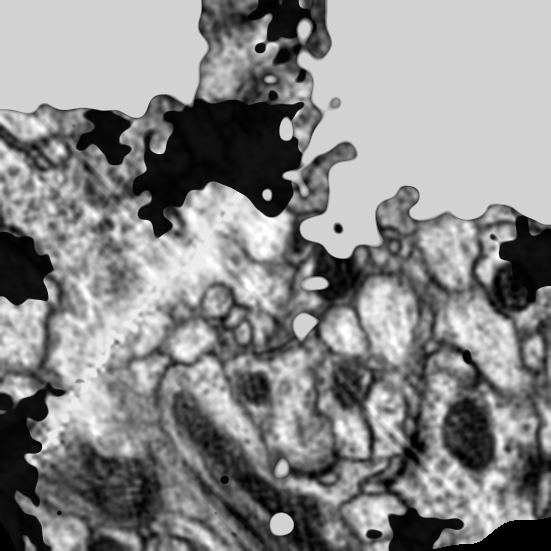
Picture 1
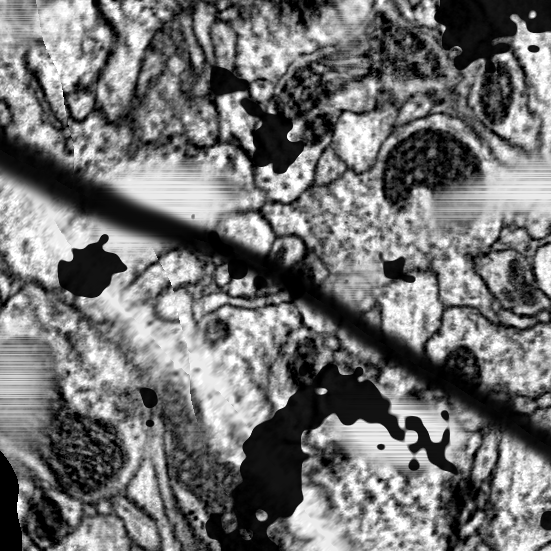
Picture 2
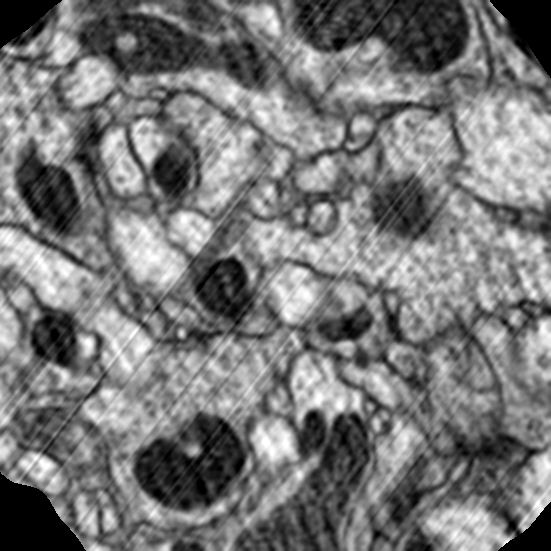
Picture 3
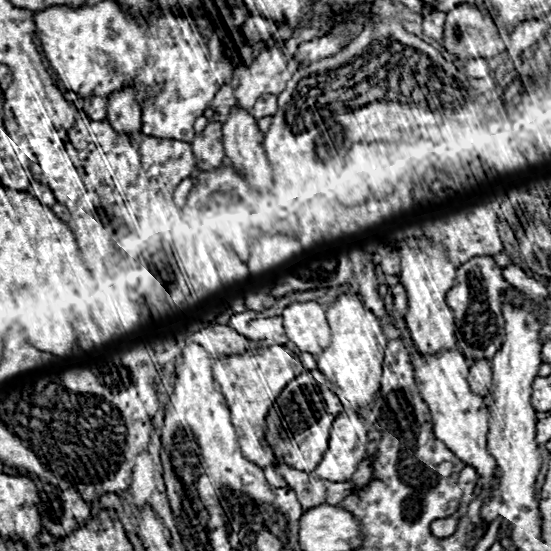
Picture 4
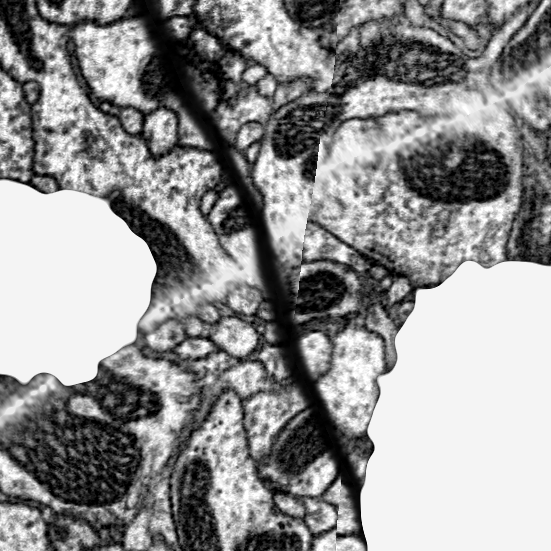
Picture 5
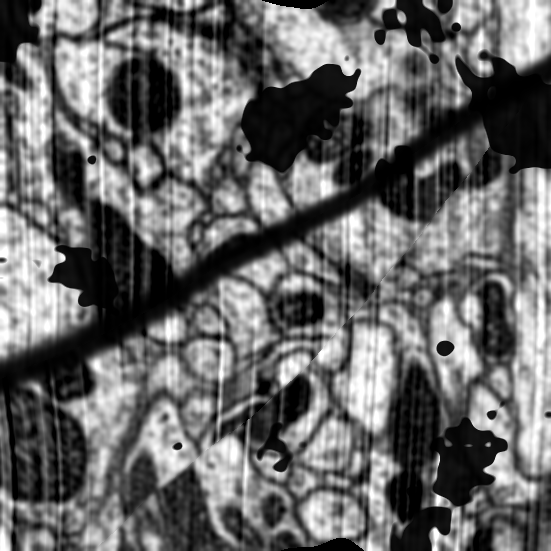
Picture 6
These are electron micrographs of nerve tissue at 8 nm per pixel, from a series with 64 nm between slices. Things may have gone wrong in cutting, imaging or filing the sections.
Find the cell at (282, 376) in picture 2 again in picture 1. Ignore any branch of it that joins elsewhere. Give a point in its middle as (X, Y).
(341, 382)

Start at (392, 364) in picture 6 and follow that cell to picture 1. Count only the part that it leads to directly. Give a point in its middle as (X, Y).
(386, 304)

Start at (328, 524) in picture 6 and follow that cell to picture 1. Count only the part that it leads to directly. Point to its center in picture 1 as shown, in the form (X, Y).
(371, 516)

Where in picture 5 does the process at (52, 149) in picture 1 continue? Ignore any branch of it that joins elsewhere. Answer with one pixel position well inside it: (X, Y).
(133, 121)

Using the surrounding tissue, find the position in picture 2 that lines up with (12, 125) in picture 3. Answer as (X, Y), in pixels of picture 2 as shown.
(391, 512)

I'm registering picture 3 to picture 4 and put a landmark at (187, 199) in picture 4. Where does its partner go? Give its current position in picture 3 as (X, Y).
(384, 300)

